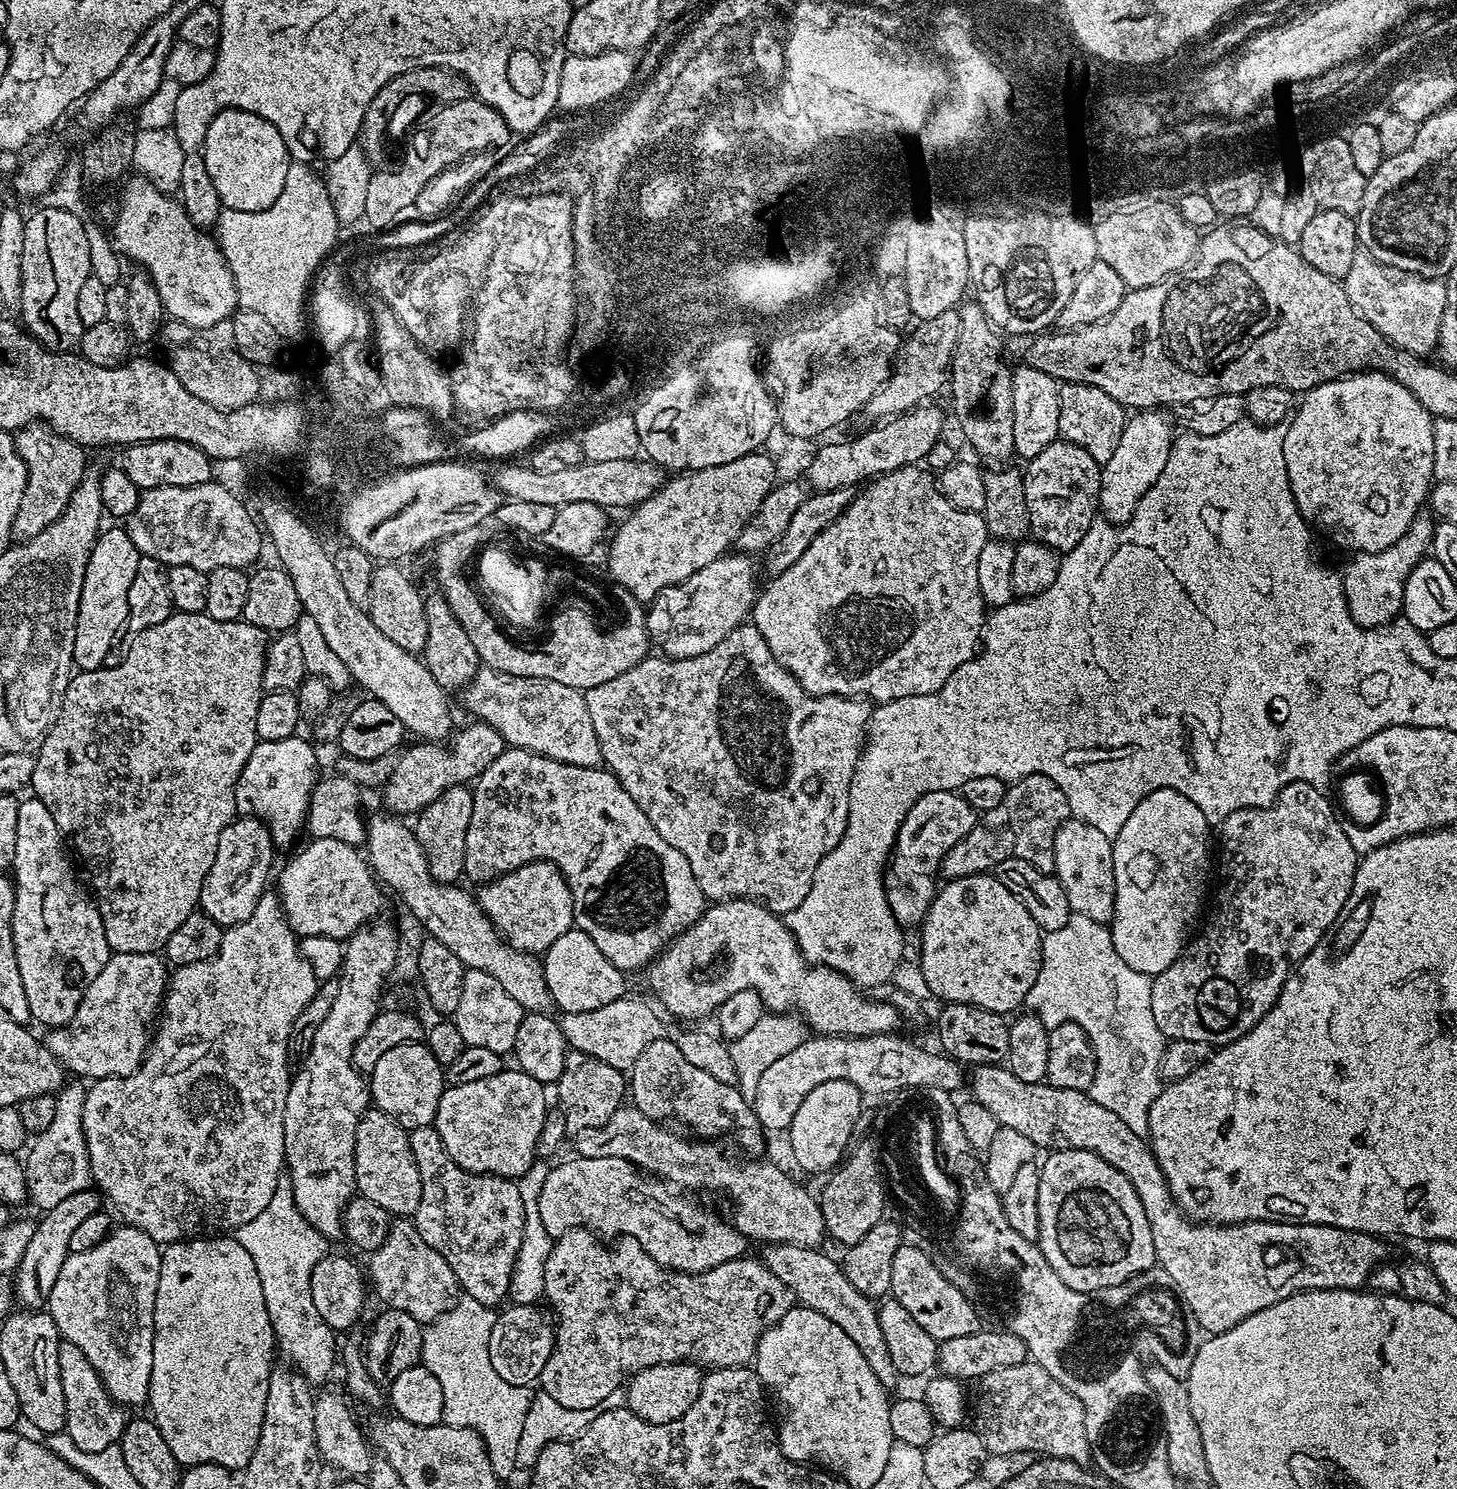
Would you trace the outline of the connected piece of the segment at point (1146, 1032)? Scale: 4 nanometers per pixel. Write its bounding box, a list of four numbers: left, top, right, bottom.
[1027,918,1166,1137]

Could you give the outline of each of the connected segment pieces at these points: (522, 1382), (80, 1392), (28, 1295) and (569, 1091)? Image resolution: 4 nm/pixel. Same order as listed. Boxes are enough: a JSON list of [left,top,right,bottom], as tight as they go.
[[490,1304,556,1388],[58,1343,129,1452],[14,1186,101,1310],[554,1051,626,1138]]

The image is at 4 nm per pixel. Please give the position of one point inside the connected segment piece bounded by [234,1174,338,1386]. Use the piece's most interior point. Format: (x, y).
(284, 1247)

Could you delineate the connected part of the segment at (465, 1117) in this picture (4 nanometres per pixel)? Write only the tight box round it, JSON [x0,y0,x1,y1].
[434,1070,550,1178]

